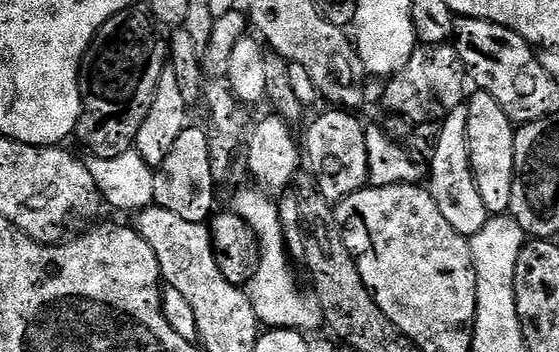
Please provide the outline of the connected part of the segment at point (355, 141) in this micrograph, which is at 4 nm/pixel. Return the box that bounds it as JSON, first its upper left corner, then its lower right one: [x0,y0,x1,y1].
[305,107,369,203]

